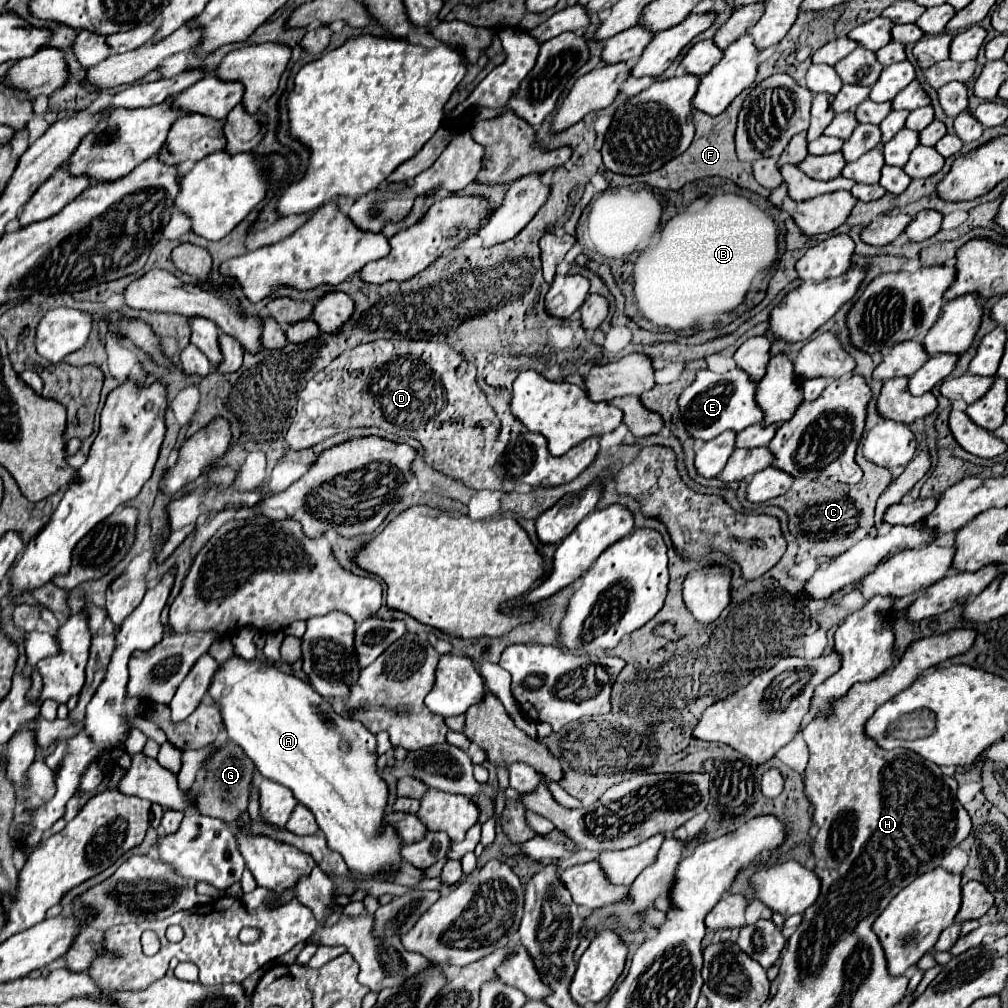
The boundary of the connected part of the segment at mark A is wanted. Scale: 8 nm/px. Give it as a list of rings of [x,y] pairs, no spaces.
[[[234,656],[224,662],[212,680],[208,696],[220,708],[228,738],[236,742],[248,754],[248,758],[252,758],[264,778],[292,790],[294,798],[314,814],[320,830],[326,834],[328,846],[342,854],[350,870],[356,870],[362,876],[372,876],[402,862],[402,842],[396,836],[396,830],[386,826],[382,832],[388,788],[386,782],[378,776],[376,768],[376,736],[368,732],[362,722],[342,718],[310,684],[296,676],[278,672],[274,666],[258,658],[242,660]]]

